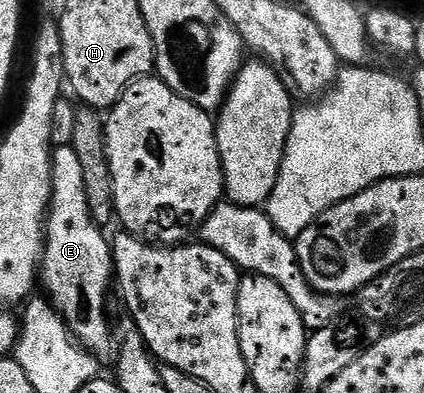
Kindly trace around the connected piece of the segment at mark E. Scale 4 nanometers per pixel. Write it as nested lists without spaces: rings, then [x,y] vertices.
[[[70,145],[68,147],[57,147],[51,155],[53,161],[53,192],[49,198],[49,214],[45,220],[45,249],[43,252],[43,258],[41,260],[41,266],[39,268],[39,283],[40,286],[45,286],[44,294],[47,296],[53,308],[57,310],[58,315],[65,322],[65,326],[69,328],[69,332],[73,335],[73,338],[94,357],[102,357],[101,355],[112,356],[115,351],[115,331],[111,326],[111,319],[109,323],[109,315],[105,312],[105,302],[109,299],[109,287],[111,291],[111,284],[115,279],[115,272],[113,270],[113,249],[110,240],[105,239],[105,235],[102,228],[91,217],[91,213],[87,209],[87,189],[83,189],[83,165],[79,162],[79,156],[75,154],[75,149]]]

